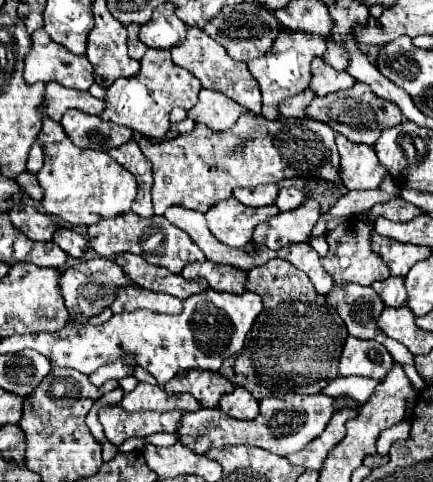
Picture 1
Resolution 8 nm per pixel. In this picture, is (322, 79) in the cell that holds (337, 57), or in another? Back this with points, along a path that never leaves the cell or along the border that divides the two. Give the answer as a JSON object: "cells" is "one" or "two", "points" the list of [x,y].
{"cells":"two","points":[[322,57],[333,68],[336,68],[337,70],[346,70]]}

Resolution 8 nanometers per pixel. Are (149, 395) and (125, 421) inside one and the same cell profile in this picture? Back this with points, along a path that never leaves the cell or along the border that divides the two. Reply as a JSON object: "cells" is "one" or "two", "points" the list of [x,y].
{"cells":"two","points":[[120,404],[121,406],[123,406],[125,410],[131,412],[139,410],[152,410],[156,413],[169,413],[171,410],[182,410],[184,413]]}

